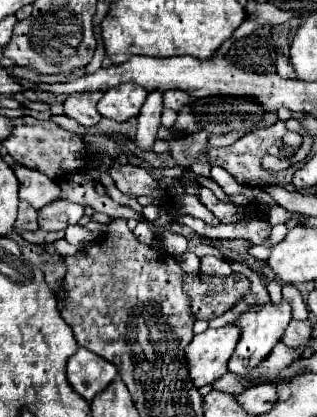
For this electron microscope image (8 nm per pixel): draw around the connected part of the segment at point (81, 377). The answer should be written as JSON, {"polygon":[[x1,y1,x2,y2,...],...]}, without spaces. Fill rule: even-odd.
{"polygon":[[80,347,68,359,68,381,74,391,86,401,92,401,96,393,104,391,116,375,118,369,114,369,114,365,110,365,96,353,90,353,88,349]]}

